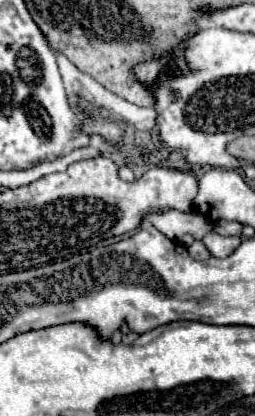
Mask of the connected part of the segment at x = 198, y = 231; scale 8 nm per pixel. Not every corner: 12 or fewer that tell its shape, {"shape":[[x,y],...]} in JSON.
{"shape":[[199,211],[151,213],[145,221],[165,237],[201,239],[213,225]]}

